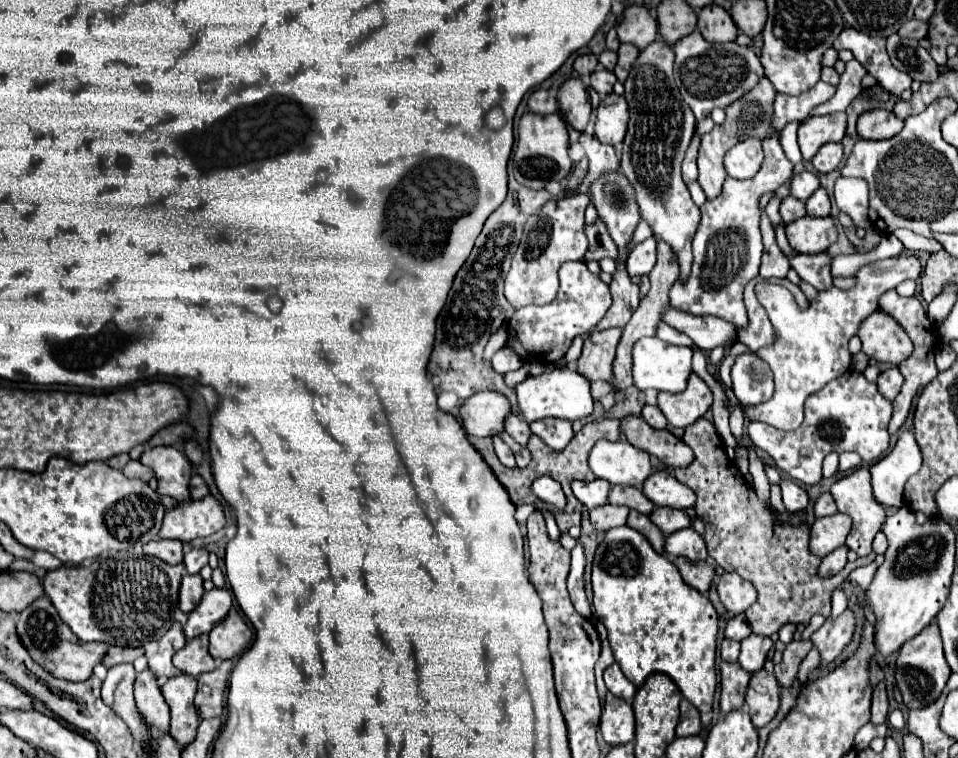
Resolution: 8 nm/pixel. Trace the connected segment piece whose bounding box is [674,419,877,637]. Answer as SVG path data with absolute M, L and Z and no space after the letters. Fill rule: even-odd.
M698 419L696 423L692 423L690 427L684 429L682 441L688 447L692 447L696 459L686 469L676 469L674 477L680 483L688 485L696 493L694 511L704 521L704 541L706 541L706 547L708 547L708 555L714 557L716 563L724 571L736 571L740 577L748 579L758 589L756 603L746 611L746 617L748 617L752 631L758 633L758 635L770 637L772 633L776 633L786 623L808 623L814 613L830 617L830 595L832 595L832 591L857 567L873 562L877 556L876 553L872 551L866 557L848 562L844 569L834 577L826 577L826 579L818 577L820 559L808 551L808 523L802 521L802 527L782 523L782 519L778 519L774 515L774 511L768 511L766 505L762 507L762 503L758 501L756 493L752 491L752 487L746 483L742 473L738 471L738 467L728 459L724 445L722 445L722 439L716 433L714 425L708 419Z

